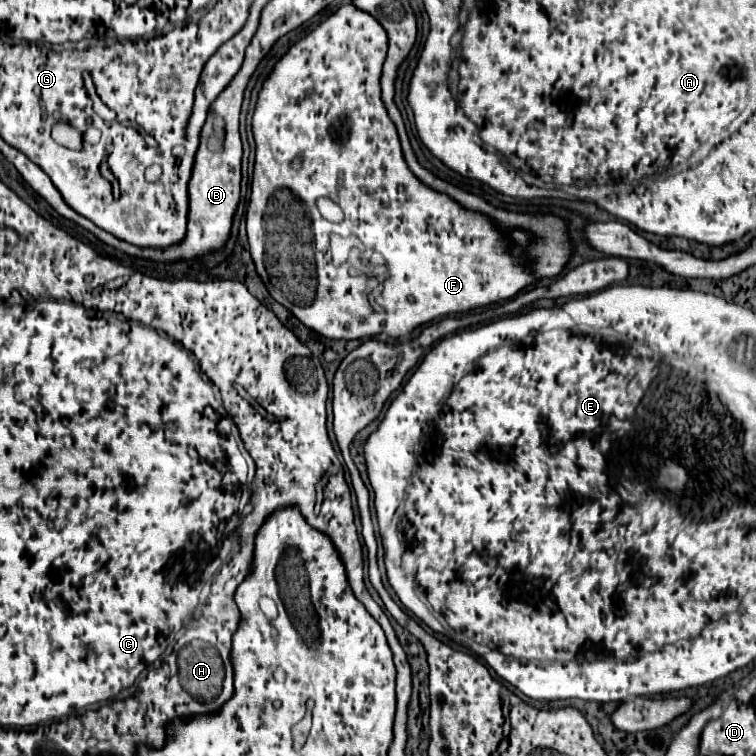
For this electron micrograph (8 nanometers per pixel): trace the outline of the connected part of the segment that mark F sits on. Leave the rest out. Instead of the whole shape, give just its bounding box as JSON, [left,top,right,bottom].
[246,5,536,339]

